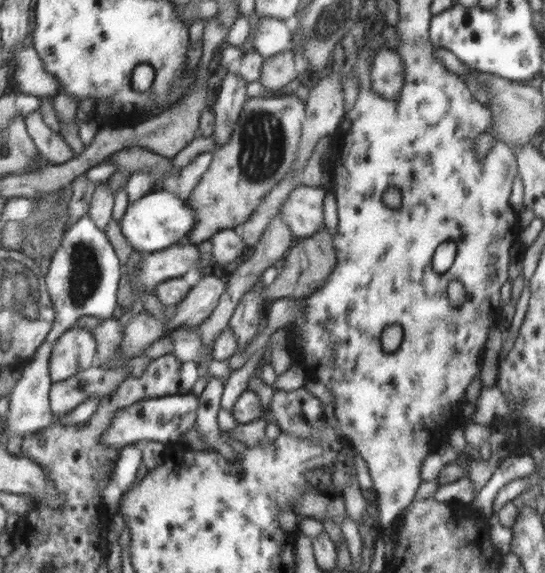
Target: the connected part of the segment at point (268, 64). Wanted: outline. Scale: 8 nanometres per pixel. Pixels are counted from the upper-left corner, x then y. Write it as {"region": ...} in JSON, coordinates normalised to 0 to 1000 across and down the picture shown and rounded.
{"region":[[[517,87],[483,105],[477,115],[473,145],[483,155],[505,161],[541,138],[538,91]]]}

